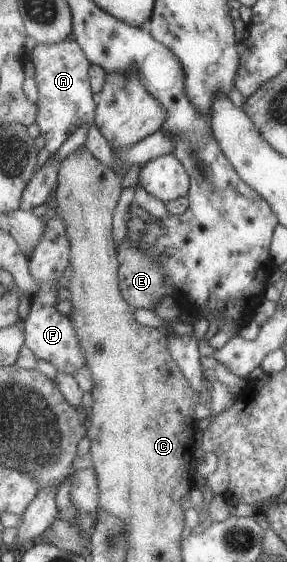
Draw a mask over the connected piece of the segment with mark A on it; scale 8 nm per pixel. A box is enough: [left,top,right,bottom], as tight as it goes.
[30,40,120,168]

